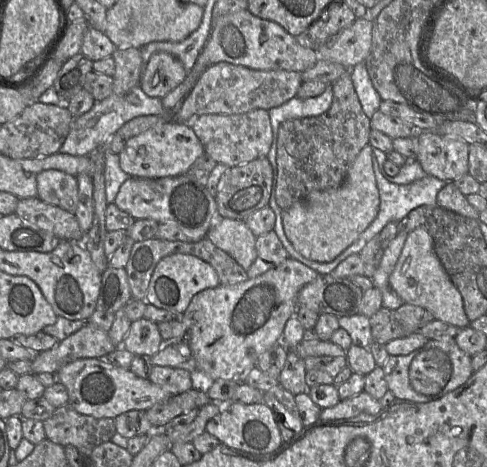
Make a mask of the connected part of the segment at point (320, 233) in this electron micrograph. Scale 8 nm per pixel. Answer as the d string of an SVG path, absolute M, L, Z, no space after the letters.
M368 143L360 151L344 182L336 188L312 191L304 199L282 210L285 235L305 258L325 263L334 260L354 243L379 212L380 196L372 166L372 146Z

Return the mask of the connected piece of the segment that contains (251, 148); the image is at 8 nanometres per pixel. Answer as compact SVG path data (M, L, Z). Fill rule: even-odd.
M264 109L235 115L201 115L185 124L188 124L198 137L204 153L217 163L229 167L239 166L260 157L267 157L273 141L270 116Z

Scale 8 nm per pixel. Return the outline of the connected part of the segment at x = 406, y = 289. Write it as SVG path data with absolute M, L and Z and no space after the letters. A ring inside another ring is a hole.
M424 225L408 233L400 257L389 276L392 289L404 303L421 306L435 319L450 323L458 328L469 326L462 296L437 257L433 239Z

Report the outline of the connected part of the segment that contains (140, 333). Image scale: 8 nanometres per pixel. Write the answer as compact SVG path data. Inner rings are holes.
M144 317L131 323L122 347L134 355L153 356L165 344L157 324Z

